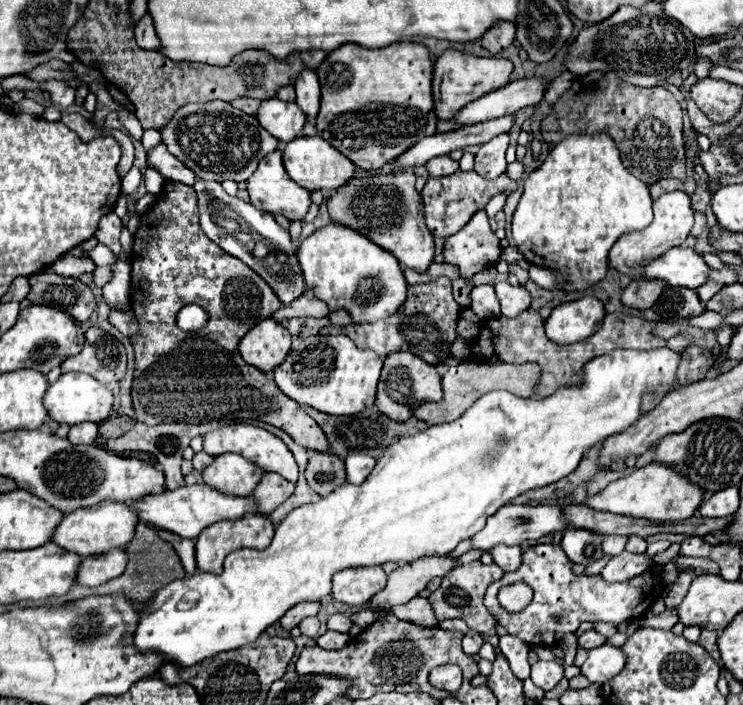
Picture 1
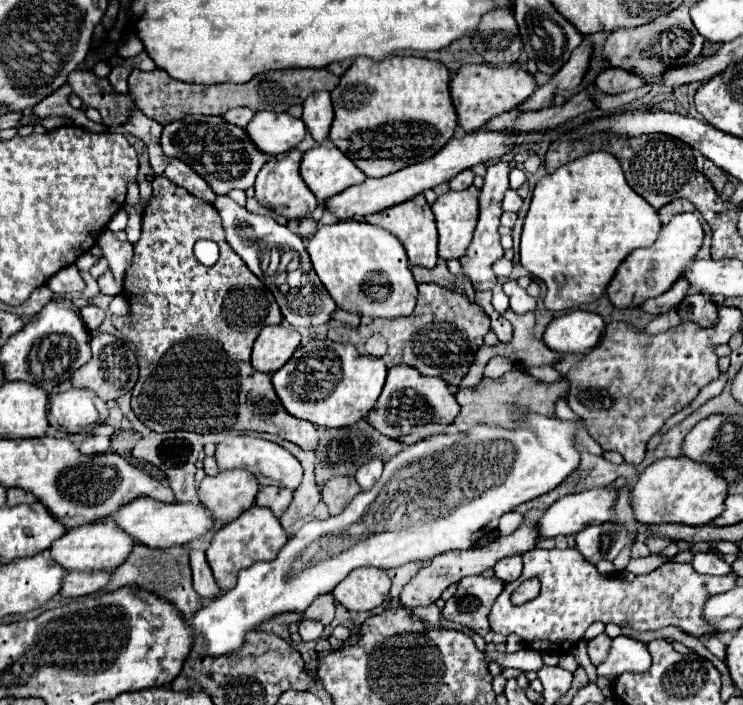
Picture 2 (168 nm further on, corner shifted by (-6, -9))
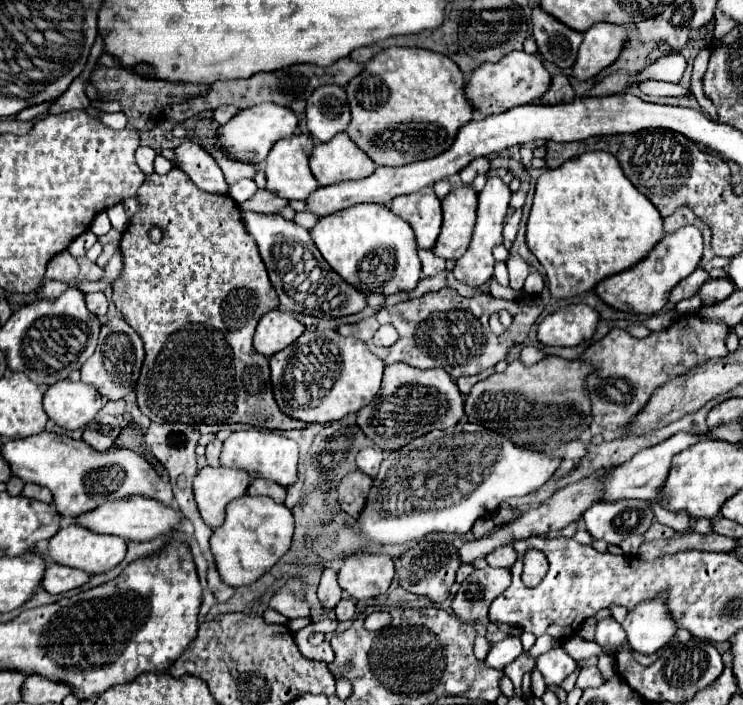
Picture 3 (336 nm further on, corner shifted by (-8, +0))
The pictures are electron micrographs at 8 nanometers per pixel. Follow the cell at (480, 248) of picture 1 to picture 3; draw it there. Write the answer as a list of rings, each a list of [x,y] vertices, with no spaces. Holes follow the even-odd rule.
[[[488,177],[486,187],[478,193],[478,219],[476,219],[476,227],[474,227],[474,235],[472,235],[472,243],[466,251],[466,255],[462,255],[456,261],[454,267],[454,277],[470,287],[482,287],[488,279],[492,279],[494,273],[494,257],[492,257],[492,249],[496,245],[500,245],[504,241],[502,237],[502,227],[504,227],[504,219],[508,213],[508,201],[510,201],[512,193],[508,189],[508,185],[502,181],[502,177]]]

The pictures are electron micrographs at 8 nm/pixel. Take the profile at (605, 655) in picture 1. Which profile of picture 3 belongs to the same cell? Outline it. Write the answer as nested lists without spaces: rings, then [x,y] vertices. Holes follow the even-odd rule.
[[[658,597],[648,603],[640,603],[636,609],[632,609],[626,615],[622,629],[626,631],[626,641],[634,651],[642,655],[654,655],[668,641],[672,641],[678,627],[672,621],[662,597]]]

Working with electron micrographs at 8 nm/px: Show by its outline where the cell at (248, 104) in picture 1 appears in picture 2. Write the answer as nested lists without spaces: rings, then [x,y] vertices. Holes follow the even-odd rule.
[[[234,108],[234,110],[228,110],[226,114],[222,114],[222,118],[234,126],[246,128],[246,124],[254,118],[254,112],[250,108]]]

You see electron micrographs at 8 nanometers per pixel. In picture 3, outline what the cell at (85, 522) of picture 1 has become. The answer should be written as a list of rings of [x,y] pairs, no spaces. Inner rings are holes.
[[[68,525],[64,529],[60,529],[52,539],[50,539],[50,545],[48,545],[48,553],[50,557],[60,563],[60,565],[68,565],[68,567],[76,567],[76,569],[82,569],[90,575],[96,575],[96,573],[104,573],[104,571],[110,571],[114,569],[124,557],[126,557],[126,541],[116,537],[116,535],[100,535],[100,533],[92,533],[88,531],[86,527],[82,525]]]

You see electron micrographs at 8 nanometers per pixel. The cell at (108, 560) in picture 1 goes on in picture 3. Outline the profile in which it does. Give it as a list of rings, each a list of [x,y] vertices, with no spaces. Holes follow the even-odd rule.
[[[52,563],[52,567],[48,567],[44,573],[42,587],[48,593],[56,595],[56,593],[64,593],[70,589],[82,587],[84,583],[88,583],[88,579],[90,579],[90,573],[86,573],[86,571],[78,571],[78,569],[66,567],[66,565]]]

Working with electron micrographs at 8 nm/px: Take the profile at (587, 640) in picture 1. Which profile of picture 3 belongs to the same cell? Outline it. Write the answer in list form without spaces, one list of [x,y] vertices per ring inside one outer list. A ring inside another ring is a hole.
[[[604,619],[604,621],[598,621],[598,627],[596,627],[596,639],[594,639],[598,645],[606,647],[606,645],[612,645],[612,647],[620,647],[624,641],[626,641],[626,633],[622,629],[622,625],[616,621],[616,619]]]

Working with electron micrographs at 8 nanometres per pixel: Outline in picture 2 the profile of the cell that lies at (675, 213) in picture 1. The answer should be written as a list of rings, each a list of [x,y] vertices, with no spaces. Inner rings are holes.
[[[678,214],[670,224],[662,226],[658,240],[648,246],[634,250],[618,268],[612,282],[606,288],[610,302],[616,308],[640,308],[648,298],[656,298],[672,288],[672,284],[684,274],[684,270],[694,262],[704,240],[702,224],[694,214]]]

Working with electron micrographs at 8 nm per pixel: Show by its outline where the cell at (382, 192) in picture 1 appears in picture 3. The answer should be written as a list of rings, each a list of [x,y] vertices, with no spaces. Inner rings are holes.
[[[424,187],[416,193],[392,199],[390,209],[396,215],[400,215],[406,223],[410,223],[410,227],[416,233],[420,249],[434,247],[442,225],[442,211],[440,211],[440,199],[436,197],[432,187]]]

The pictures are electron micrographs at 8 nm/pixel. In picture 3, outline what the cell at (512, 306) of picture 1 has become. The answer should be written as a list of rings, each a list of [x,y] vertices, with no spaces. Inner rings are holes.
[[[508,257],[506,261],[508,265],[508,273],[510,273],[510,287],[516,291],[522,291],[524,281],[528,277],[528,263],[522,257]]]

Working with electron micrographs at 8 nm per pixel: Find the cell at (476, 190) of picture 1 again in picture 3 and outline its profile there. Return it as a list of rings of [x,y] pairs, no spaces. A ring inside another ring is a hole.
[[[470,185],[452,189],[442,199],[442,231],[434,245],[434,253],[442,259],[460,259],[472,239],[476,225],[478,193]]]

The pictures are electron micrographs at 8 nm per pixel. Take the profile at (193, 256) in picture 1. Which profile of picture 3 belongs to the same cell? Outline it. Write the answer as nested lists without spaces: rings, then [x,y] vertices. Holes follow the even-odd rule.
[[[176,167],[166,175],[146,177],[136,197],[142,209],[122,235],[124,269],[112,285],[112,301],[144,343],[146,359],[136,383],[140,411],[154,423],[250,423],[260,429],[306,429],[308,423],[284,415],[276,405],[268,359],[252,347],[256,325],[268,309],[278,309],[278,295],[254,239],[244,229],[238,205],[228,195],[200,191]],[[150,227],[162,229],[160,243],[150,241]]]

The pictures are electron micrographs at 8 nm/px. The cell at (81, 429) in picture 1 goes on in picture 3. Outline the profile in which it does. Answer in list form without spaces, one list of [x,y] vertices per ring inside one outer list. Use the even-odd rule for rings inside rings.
[[[100,415],[84,429],[82,439],[96,451],[106,451],[114,445],[118,433],[120,433],[118,419],[114,415]]]

